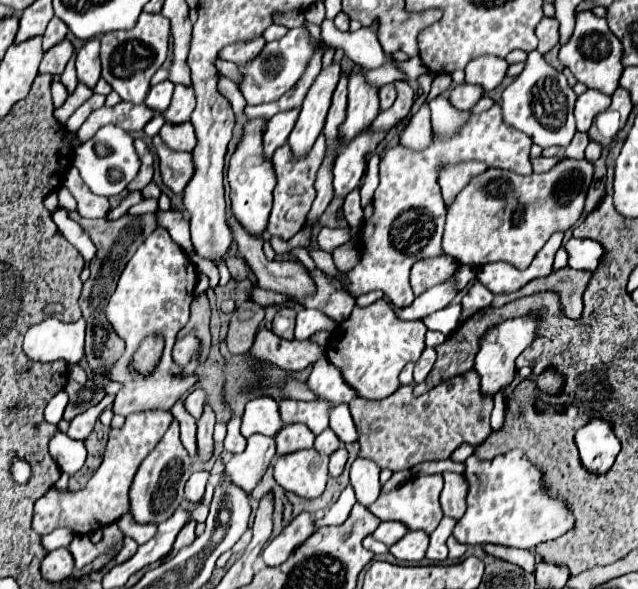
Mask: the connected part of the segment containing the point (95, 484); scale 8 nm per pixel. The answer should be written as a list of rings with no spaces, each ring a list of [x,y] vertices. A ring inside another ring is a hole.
[[[147,410],[139,414],[129,414],[123,428],[109,432],[109,442],[105,448],[105,456],[97,472],[89,478],[87,486],[83,490],[57,490],[55,486],[47,490],[45,496],[41,496],[35,502],[33,512],[33,530],[37,534],[49,534],[57,528],[69,528],[75,534],[93,534],[99,528],[105,528],[107,524],[113,524],[123,514],[129,512],[129,488],[133,484],[133,478],[141,466],[141,462],[147,458],[147,454],[159,444],[163,438],[163,432],[169,428],[173,420],[171,412],[163,410]]]

